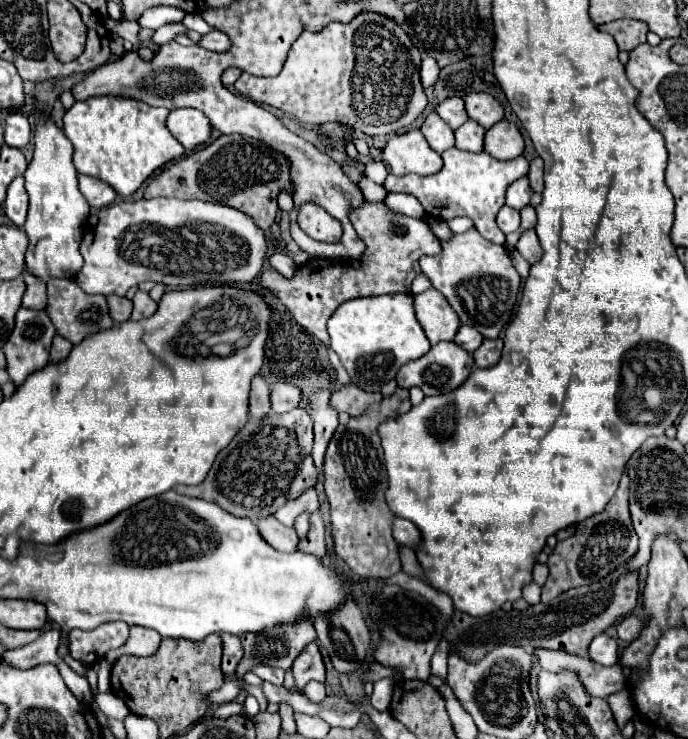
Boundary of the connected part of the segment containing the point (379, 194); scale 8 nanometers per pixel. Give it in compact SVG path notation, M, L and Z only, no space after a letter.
M365 177L365 199L369 202L377 202L383 200L388 192L382 185L378 185Z

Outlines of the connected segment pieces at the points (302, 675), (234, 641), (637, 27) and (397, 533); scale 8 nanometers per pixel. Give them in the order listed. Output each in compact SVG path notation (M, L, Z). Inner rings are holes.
M311 642L299 656L297 660L293 662L291 666L291 672L293 672L293 678L295 678L296 688L303 690L303 686L309 682L309 680L317 680L317 682L324 683L326 679L326 669L323 666L323 658L321 658L321 652L317 648L315 642Z
M221 634L223 638L223 672L225 674L233 674L239 660L243 658L243 646L239 642L237 636L229 636L229 634Z
M617 20L617 22L609 22L605 26L599 26L599 30L611 34L615 38L619 50L627 50L627 52L631 52L635 46L643 44L645 34L649 32L645 22L639 22L639 20Z
M395 518L393 520L393 538L403 544L403 546L409 546L409 548L415 548L421 540L421 534L417 530L417 526L413 526L409 520L403 520L403 518Z

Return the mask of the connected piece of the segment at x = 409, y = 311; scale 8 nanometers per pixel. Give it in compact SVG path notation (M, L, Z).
M383 294L373 298L355 298L341 304L335 314L327 322L327 331L331 336L331 348L337 352L341 364L345 366L347 374L351 376L351 384L359 386L367 392L379 392L381 386L393 380L399 368L411 360L417 360L429 350L429 340L415 318L413 310L413 296L411 294Z

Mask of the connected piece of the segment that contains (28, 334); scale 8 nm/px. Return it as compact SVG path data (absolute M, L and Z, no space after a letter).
M19 308L17 318L15 318L15 328L9 336L9 340L3 346L3 352L7 356L7 372L15 386L21 386L29 374L35 370L41 370L45 364L49 364L49 348L51 340L55 336L55 326L49 320L45 310L29 310L29 308Z

